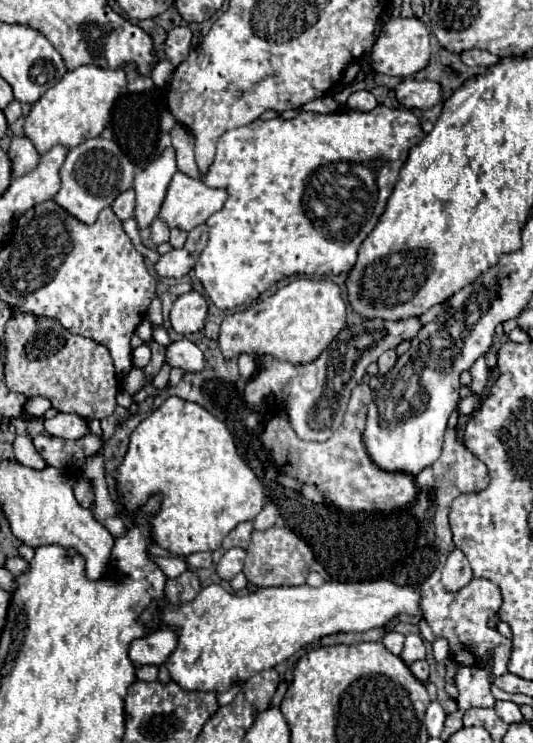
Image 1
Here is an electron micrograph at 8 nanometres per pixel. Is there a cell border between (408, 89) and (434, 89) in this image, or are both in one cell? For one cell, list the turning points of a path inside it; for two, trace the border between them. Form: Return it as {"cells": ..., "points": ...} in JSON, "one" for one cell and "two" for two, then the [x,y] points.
{"cells":"one","points":[[421,87]]}

